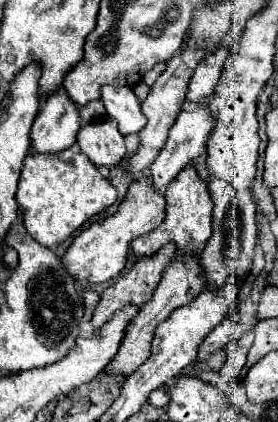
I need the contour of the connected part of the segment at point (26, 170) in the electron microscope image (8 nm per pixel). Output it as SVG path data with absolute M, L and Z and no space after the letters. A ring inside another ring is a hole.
M73 150L27 156L16 193L16 202L27 234L51 250L67 240L91 216L109 208L115 198L115 188L99 174L91 160L85 154L75 154Z

